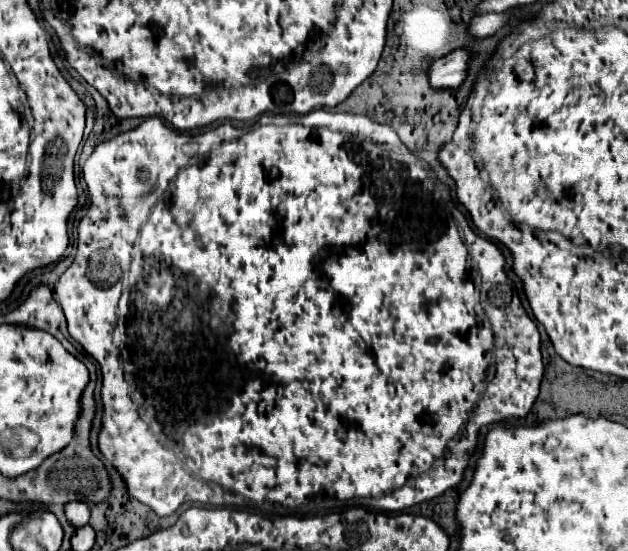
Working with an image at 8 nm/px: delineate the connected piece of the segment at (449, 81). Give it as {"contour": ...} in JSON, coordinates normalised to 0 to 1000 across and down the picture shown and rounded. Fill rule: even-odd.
{"contour":[[[726,89],[720,96],[713,96],[710,103],[697,107],[688,114],[682,140],[685,151],[694,162],[729,162],[745,132],[752,111],[752,93],[748,89]]]}

